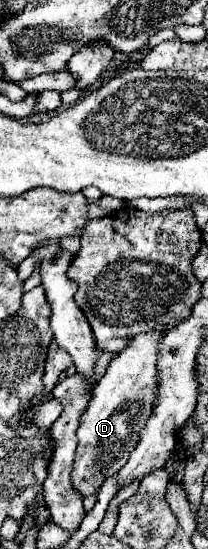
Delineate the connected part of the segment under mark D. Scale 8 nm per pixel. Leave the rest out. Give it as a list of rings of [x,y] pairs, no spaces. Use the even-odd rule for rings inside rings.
[[[150,331],[134,337],[124,351],[120,351],[92,389],[92,399],[80,417],[78,427],[78,449],[72,469],[72,485],[82,493],[90,495],[98,491],[108,475],[114,475],[128,461],[130,451],[136,447],[140,431],[154,409],[156,385],[160,385],[160,373],[156,361],[160,355],[160,339],[166,331]]]

